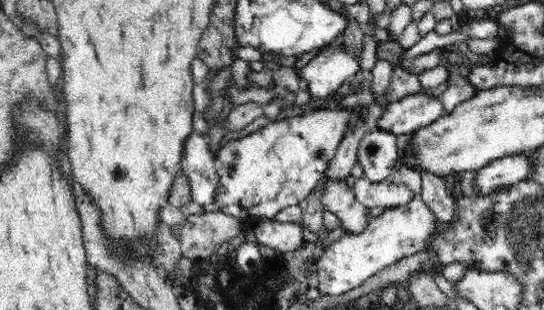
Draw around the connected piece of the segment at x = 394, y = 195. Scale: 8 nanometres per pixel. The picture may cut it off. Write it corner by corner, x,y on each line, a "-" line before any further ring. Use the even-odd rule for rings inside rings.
366,177
357,178
352,190
356,201
370,208
375,206
390,208
408,204
412,200
412,190
399,181
370,182

